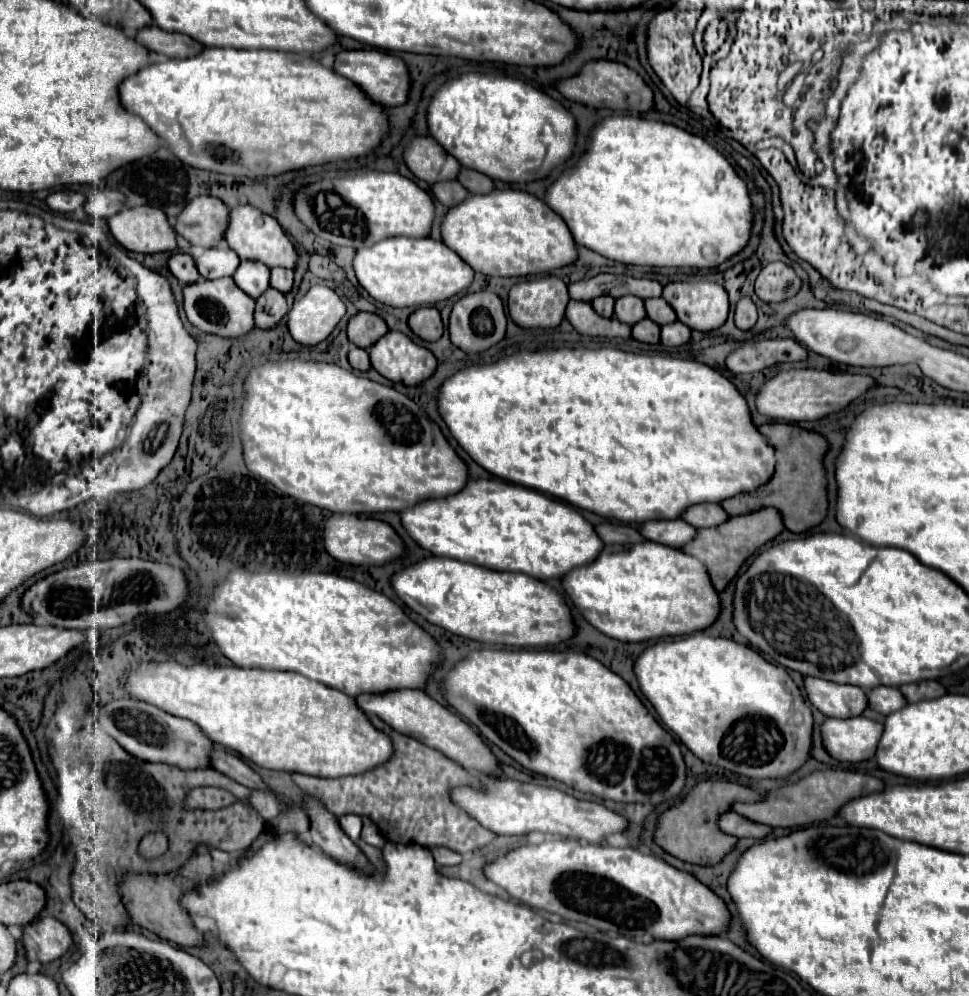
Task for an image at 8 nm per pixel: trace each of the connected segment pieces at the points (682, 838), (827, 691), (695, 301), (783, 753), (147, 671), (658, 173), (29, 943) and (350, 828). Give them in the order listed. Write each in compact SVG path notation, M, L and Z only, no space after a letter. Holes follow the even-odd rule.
M724 780L698 782L680 806L664 812L664 816L660 818L660 824L658 824L656 842L666 852L670 852L672 856L676 856L684 862L698 864L698 866L714 866L714 864L722 862L722 858L726 854L730 854L738 844L738 838L728 836L726 832L720 830L720 826L718 826L720 816L726 814L728 810L732 810L734 802L758 802L758 800L762 800L762 794L758 794L752 788L734 784L734 782L724 782ZM724 792L726 792L726 806L724 806Z
M806 678L804 680L808 700L830 718L852 718L860 716L868 702L866 692L858 686L836 684L822 678Z
M670 282L662 298L690 330L710 332L728 318L728 294L714 282Z
M696 632L646 648L636 660L634 672L640 690L656 708L660 720L706 764L726 768L746 778L778 780L792 776L812 756L814 716L810 702L802 696L802 690L794 684L788 670L766 662L750 646Z
M138 662L134 672L124 676L124 688L138 700L154 704L168 714L196 722L210 740L246 756L254 764L268 770L282 770L290 774L300 772L318 778L336 778L368 772L368 768L384 764L384 760L392 756L392 740L388 740L384 732L374 728L368 716L360 712L360 708L356 708L356 698L340 690L332 690L296 672L206 664L182 666L178 662Z
M610 116L596 124L586 154L548 188L546 204L564 218L576 244L622 264L658 268L720 266L746 248L754 222L744 180L716 148L672 124L634 116Z
M40 918L24 928L24 946L30 960L52 962L62 958L72 946L72 932L56 918Z
M344 814L344 816L336 816L338 824L342 828L342 832L350 838L350 840L358 840L360 838L360 830L362 830L362 820L356 814Z

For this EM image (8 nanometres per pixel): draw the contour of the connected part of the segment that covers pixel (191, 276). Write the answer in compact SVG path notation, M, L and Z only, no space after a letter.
M176 252L168 260L170 272L180 280L180 284L194 284L196 280L202 280L202 276L196 272L196 264L188 254Z

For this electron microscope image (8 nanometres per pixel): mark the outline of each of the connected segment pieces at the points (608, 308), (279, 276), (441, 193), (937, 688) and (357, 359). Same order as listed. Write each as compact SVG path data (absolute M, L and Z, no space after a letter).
M600 296L600 298L596 298L596 300L592 302L592 308L594 308L600 316L604 316L604 318L612 318L612 316L614 316L614 298L610 298L610 296Z
M272 268L270 272L272 272L270 286L282 294L288 294L292 290L292 284L294 284L294 272L286 270L286 268Z
M456 180L434 184L434 186L432 186L432 192L434 192L434 196L436 196L444 206L448 206L448 208L450 208L452 204L460 204L460 200L466 200L466 198L468 198L468 190L466 190L460 182L456 182Z
M918 682L918 684L908 684L900 686L900 692L908 698L908 702L920 702L920 700L932 700L940 698L946 694L946 686L940 682Z
M352 346L350 348L350 354L348 354L348 360L350 360L350 366L354 370L360 370L360 372L368 372L372 366L370 366L370 358L368 358L368 352L358 348L358 346Z

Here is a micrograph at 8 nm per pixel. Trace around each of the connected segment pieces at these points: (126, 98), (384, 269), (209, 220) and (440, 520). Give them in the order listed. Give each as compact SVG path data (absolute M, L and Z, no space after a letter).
M206 48L198 56L186 60L166 60L150 64L142 68L136 76L124 80L120 84L120 102L126 110L138 114L164 142L168 142L170 150L188 166L228 174L228 176L246 176L246 178L264 178L264 176L280 176L290 170L300 170L308 166L322 166L338 160L356 160L360 156L370 154L390 132L388 114L382 104L376 104L352 84L352 80L336 74L334 70L322 66L316 58L308 54L290 54L290 52L274 52L274 50L236 50L236 48Z
M386 238L372 248L360 248L354 258L354 272L368 294L392 308L434 306L466 290L474 282L474 270L448 250L444 242L432 238Z
M214 196L194 198L178 216L176 232L190 244L214 248L224 240L228 228L228 206Z
M498 478L470 480L466 488L460 490L458 494L440 500L424 500L422 504L406 508L404 512L400 512L400 516L410 536L422 548L430 550L434 556L472 562L476 566L488 566L490 570L500 570L500 572L504 570L522 572L538 580L562 578L572 568L592 564L592 560L596 560L596 556L600 556L604 548L604 542L596 534L594 526L566 502Z

